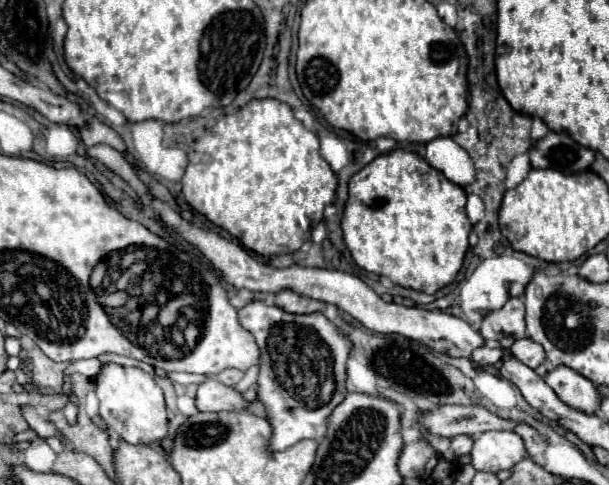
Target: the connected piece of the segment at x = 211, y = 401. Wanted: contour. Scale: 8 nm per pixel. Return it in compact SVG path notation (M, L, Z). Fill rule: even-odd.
M208 378L206 382L202 382L198 386L196 408L200 412L222 412L222 410L236 410L236 412L240 412L246 406L248 406L248 402L244 400L244 396L240 392L220 384L214 378Z

